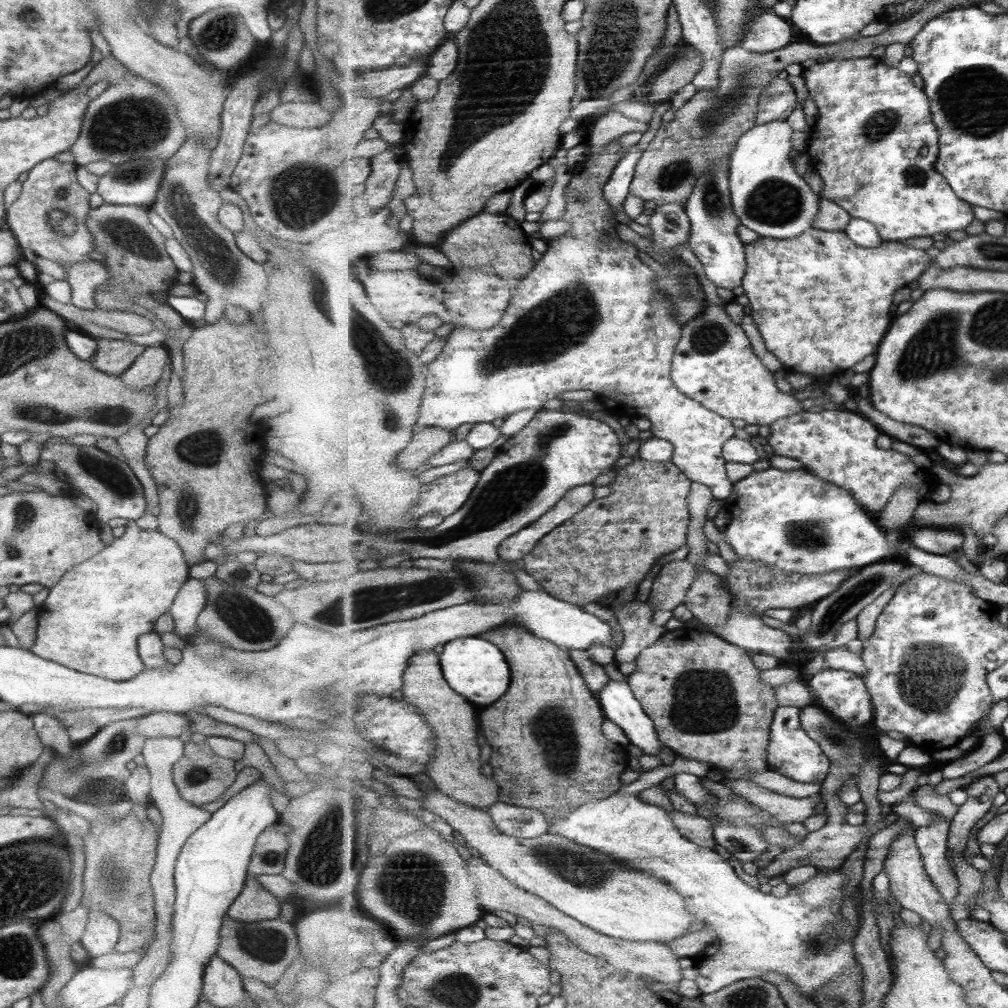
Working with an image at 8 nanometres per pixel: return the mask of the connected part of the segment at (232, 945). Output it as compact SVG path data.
M226 914L219 937L216 955L231 964L242 977L261 980L268 986L274 986L286 967L301 955L294 923L284 922L281 917L244 922Z

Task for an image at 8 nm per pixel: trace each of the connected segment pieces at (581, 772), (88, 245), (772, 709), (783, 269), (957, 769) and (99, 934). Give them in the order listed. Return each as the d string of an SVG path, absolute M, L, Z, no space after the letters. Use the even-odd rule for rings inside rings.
M516 624L500 626L479 636L503 649L513 674L508 694L480 716L480 730L495 749L490 761L495 768L495 779L503 788L500 801L543 810L551 824L555 825L585 804L610 798L622 790L622 774L629 768L631 752L628 746L606 738L604 724L607 713L572 658L571 651L528 630L522 630Z
M54 157L43 160L28 171L28 178L23 182L18 200L7 210L6 224L12 229L19 245L23 248L32 249L37 256L51 259L62 263L85 263L89 252L95 250L93 236L86 228L88 212L90 208L90 193L86 191L76 180L75 163L60 162Z
M685 627L669 631L662 639L644 650L637 660L638 670L629 676L628 681L632 686L632 690L634 690L635 696L642 702L646 712L656 723L660 740L665 746L686 758L703 760L708 764L713 764L713 769L722 774L726 774L726 772L731 770L739 770L739 772L745 772L745 774L762 774L771 769L769 748L772 742L773 724L776 720L777 710L781 706L778 696L776 696L777 689L763 679L763 670L757 667L753 657L754 655L750 655L747 649L736 643L731 643L720 635L706 634L706 632L698 632L698 630L692 627Z
M812 228L812 230L806 231L803 235L797 236L793 239L773 239L770 237L763 237L758 242L747 244L747 257L749 260L749 267L747 275L744 281L744 288L747 296L750 298L750 304L752 306L753 313L756 322L767 340L766 344L768 350L771 350L776 357L779 357L787 371L795 371L800 374L809 374L816 378L816 382L824 382L828 376L837 376L840 373L844 373L854 366L858 366L860 362L864 362L868 356L877 356L885 341L886 336L891 331L893 322L895 321L892 316L892 306L894 306L894 298L896 298L896 292L900 288L908 287L909 282L919 280L919 278L931 267L932 263L936 263L936 260L928 252L922 248L914 248L911 245L905 243L905 241L885 241L882 246L868 248L860 246L848 233L845 231L830 231L818 230Z
M989 729L982 737L979 745L970 753L949 764L946 769L948 775L953 778L966 776L970 771L974 772L989 762L998 760L1006 753L1005 736L1001 729Z
M103 910L89 911L87 927L81 938L82 946L88 951L90 960L111 953L119 941L119 924Z

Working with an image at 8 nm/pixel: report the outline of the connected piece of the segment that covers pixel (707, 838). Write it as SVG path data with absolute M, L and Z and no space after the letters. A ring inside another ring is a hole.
M678 810L670 812L676 826L690 841L711 849L716 848L718 840L716 839L715 824L706 816L686 814Z

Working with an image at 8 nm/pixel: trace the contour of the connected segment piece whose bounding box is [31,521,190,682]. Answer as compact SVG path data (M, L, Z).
M128 521L125 526L124 534L120 538L115 538L110 546L105 546L104 551L92 556L92 559L86 560L82 564L74 566L66 572L62 579L50 589L48 598L38 608L38 629L36 630L36 640L32 645L31 651L52 662L63 664L65 667L73 668L78 672L85 672L94 676L99 676L105 679L113 680L114 682L124 682L124 680L131 679L133 676L143 671L145 664L140 658L137 649L137 640L140 635L154 631L155 623L160 616L169 613L169 606L174 602L180 588L184 586L184 582L190 578L190 567L184 561L184 552L180 549L180 545L176 544L175 540L164 536L160 531L145 531L137 525L136 521Z

